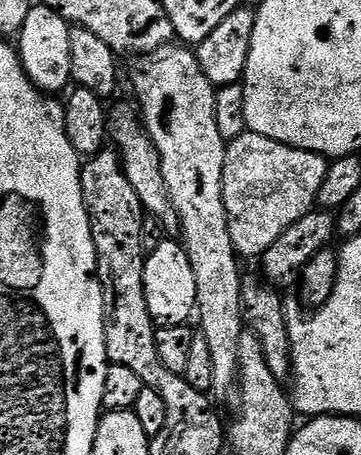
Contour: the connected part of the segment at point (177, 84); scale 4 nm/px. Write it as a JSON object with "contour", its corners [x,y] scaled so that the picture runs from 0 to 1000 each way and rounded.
{"contour":[[[510,99],[457,108],[421,127],[380,127],[374,138],[377,149],[366,156],[366,191],[377,198],[371,218],[393,246],[410,299],[421,303],[443,338],[449,389],[460,389],[460,411],[471,415],[476,448],[499,479],[496,523],[507,532],[510,554],[526,565],[526,591],[537,591],[548,701],[554,692],[548,727],[571,741],[571,758],[582,765],[582,787],[593,800],[587,859],[598,864],[632,859],[640,851],[645,857],[657,848],[665,822],[659,763],[681,712],[670,670],[668,571],[637,521],[632,462],[620,448],[620,365],[632,325],[623,297],[604,292],[604,266],[593,257],[601,193],[587,189],[571,160],[560,160],[540,110]]]}

